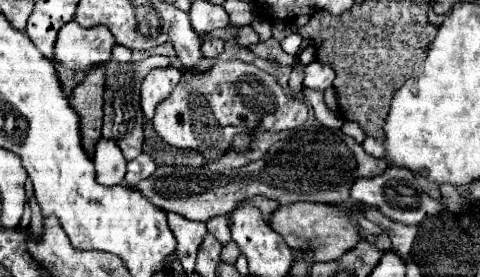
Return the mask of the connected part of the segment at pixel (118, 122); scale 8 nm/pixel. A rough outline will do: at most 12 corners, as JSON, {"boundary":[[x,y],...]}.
{"boundary":[[170,58],[106,64],[102,136],[142,152],[140,84]]}

